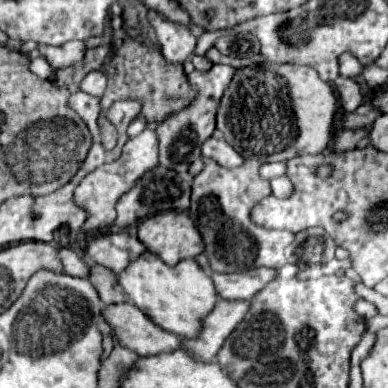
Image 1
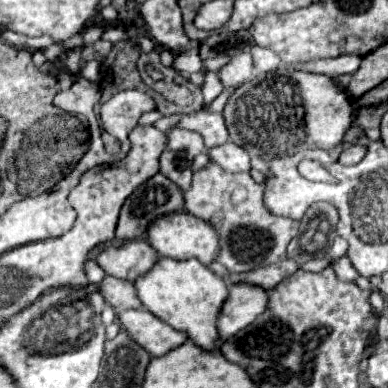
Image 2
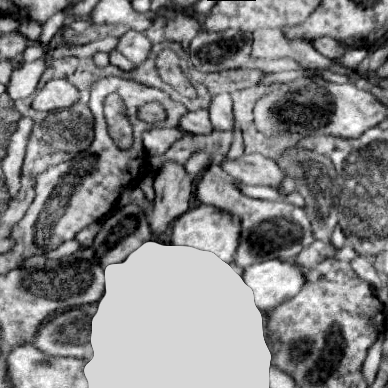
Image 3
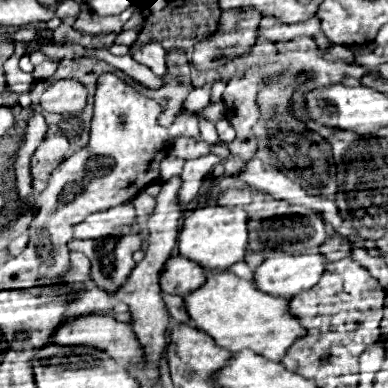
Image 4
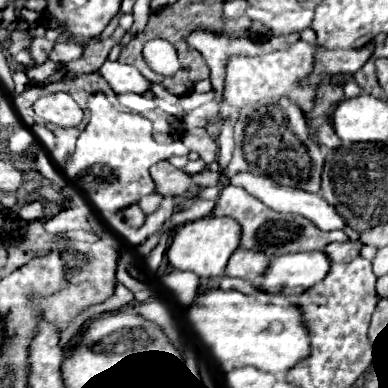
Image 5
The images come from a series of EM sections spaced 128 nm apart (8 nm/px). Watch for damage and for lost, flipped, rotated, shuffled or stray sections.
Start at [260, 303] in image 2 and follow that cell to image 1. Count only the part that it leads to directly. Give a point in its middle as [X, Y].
[214, 329]

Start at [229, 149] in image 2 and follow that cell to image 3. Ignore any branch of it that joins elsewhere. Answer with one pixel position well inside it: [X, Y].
[252, 169]

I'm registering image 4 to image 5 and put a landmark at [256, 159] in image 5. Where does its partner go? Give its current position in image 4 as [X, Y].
[269, 150]

